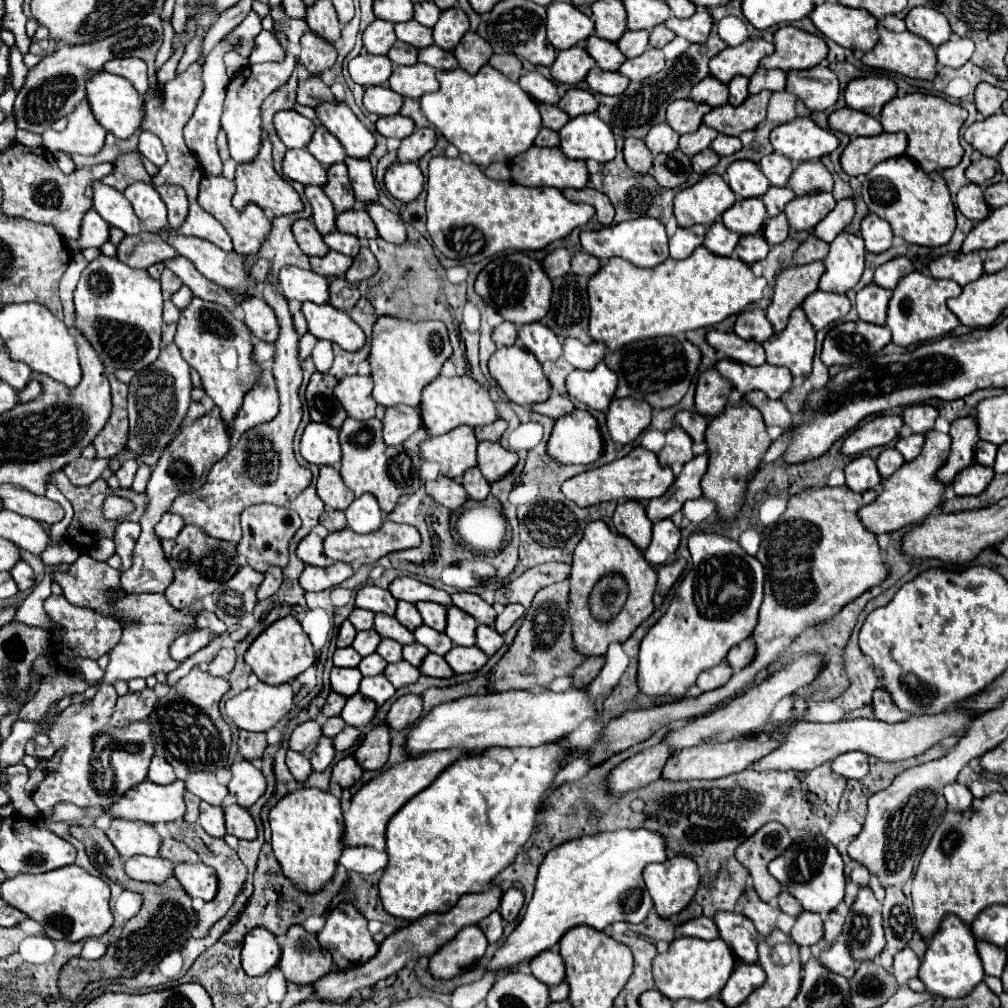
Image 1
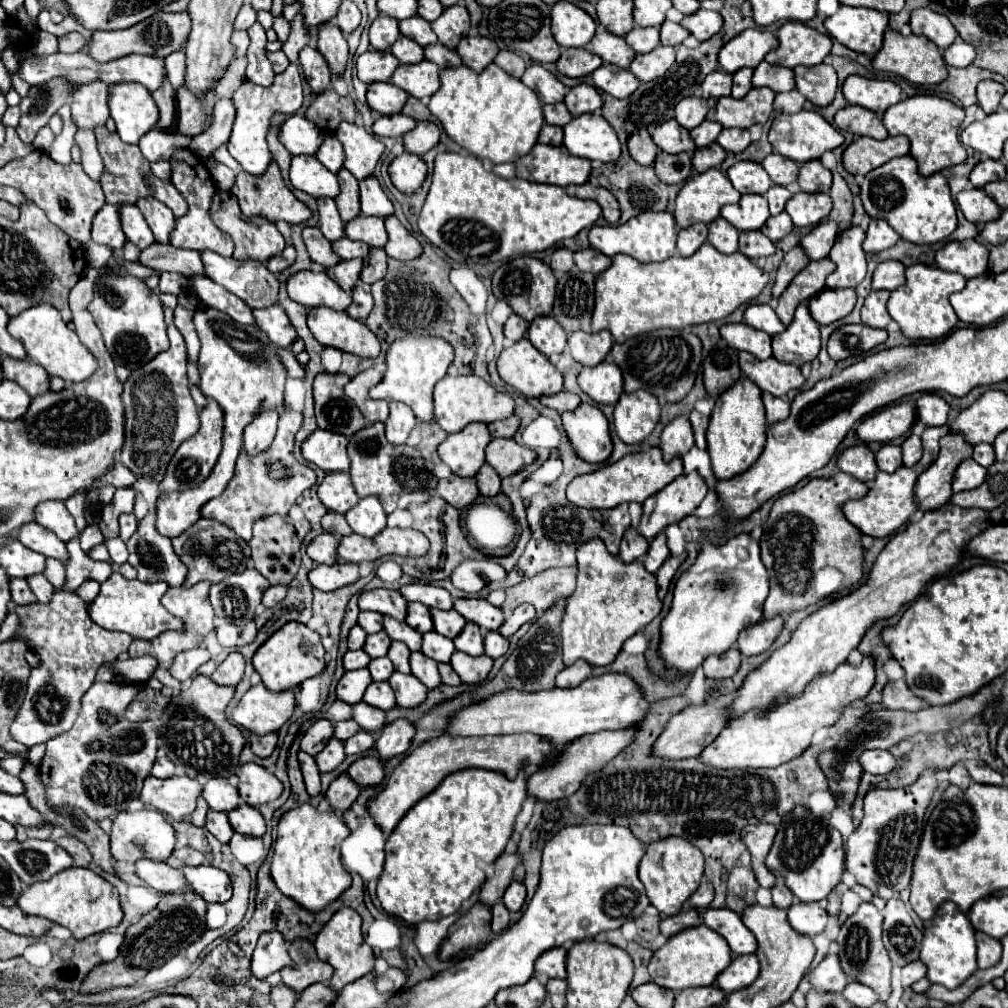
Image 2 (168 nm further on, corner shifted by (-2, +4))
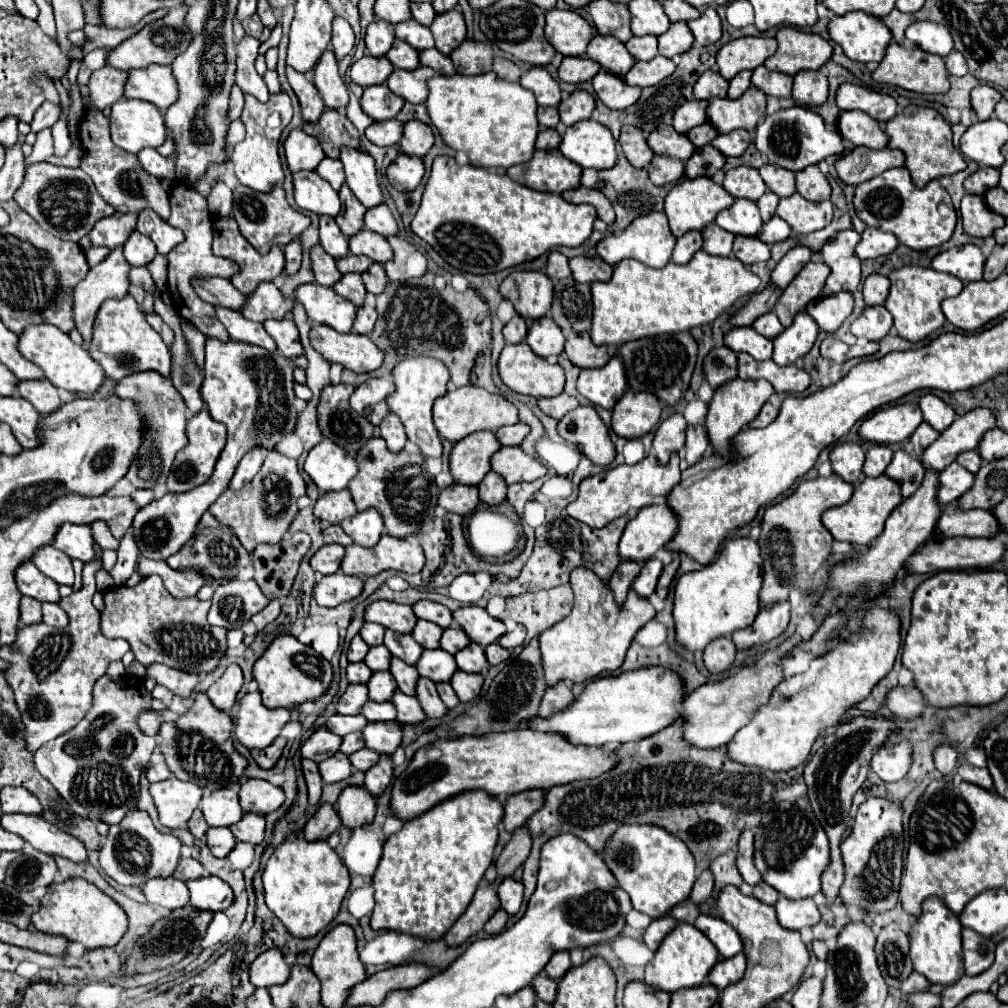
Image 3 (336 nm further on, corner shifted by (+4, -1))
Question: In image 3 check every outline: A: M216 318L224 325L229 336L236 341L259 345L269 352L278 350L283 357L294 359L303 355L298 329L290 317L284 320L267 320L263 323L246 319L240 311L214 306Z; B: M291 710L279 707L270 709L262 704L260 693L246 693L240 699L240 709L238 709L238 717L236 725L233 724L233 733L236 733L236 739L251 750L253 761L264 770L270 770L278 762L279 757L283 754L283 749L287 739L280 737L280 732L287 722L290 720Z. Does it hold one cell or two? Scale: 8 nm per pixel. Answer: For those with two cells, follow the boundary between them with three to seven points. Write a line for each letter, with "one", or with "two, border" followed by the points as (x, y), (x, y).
A: two, border (262, 323), (261, 325), (265, 332), (275, 343), (277, 349)
B: two, border (279, 736), (266, 747), (260, 749), (253, 748), (251, 750)

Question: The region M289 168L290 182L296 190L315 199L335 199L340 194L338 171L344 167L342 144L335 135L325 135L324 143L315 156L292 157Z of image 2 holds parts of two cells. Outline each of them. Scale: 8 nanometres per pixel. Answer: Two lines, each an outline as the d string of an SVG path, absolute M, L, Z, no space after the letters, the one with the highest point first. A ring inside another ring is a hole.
M325 135L324 143L315 156L325 168L334 174L337 174L344 167L345 155L342 144L339 143L335 135Z
M316 156L292 157L289 168L290 182L296 190L310 194L315 199L335 199L340 194L337 174L325 168Z

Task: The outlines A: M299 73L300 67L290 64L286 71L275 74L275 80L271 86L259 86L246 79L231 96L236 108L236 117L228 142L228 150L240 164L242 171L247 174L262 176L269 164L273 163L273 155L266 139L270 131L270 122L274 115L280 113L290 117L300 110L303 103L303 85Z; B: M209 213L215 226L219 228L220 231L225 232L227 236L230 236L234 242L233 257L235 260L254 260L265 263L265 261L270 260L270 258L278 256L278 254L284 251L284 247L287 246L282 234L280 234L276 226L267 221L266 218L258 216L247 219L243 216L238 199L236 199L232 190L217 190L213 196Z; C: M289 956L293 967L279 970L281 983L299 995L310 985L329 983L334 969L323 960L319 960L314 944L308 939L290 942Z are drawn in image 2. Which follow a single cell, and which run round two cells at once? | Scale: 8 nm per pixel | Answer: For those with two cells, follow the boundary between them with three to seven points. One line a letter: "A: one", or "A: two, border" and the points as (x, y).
A: one
B: one
C: one

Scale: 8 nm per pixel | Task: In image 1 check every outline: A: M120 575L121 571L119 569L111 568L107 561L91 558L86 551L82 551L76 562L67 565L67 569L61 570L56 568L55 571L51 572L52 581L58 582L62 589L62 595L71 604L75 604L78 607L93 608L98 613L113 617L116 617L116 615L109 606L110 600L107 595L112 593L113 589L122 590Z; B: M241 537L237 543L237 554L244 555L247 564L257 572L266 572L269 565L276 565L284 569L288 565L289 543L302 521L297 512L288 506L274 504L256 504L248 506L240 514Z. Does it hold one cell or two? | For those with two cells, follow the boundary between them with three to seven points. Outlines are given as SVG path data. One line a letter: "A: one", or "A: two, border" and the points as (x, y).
A: one
B: one

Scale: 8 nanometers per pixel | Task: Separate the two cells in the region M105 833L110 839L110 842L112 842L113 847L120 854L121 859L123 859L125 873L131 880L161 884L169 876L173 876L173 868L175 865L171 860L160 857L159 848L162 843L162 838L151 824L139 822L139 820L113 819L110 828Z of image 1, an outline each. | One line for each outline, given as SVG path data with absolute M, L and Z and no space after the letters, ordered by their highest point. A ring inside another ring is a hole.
M113 819L105 833L123 861L135 855L159 855L162 838L151 824L139 820Z
M135 855L123 861L125 873L131 880L161 884L173 876L174 863L158 856Z

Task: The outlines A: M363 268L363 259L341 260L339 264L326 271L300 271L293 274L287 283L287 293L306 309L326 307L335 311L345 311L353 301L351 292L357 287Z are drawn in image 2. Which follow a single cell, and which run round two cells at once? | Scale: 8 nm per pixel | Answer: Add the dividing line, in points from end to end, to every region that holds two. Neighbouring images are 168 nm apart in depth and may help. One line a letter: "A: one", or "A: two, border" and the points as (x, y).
A: two, border (326, 271), (340, 287), (350, 293)

